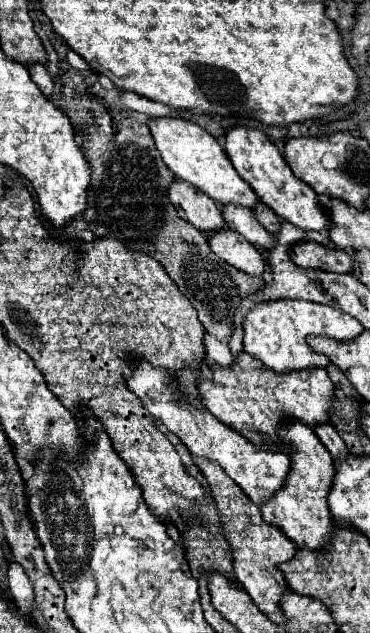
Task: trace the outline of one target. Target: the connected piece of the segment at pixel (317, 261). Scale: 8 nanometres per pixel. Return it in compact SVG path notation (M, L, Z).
M303 240L297 242L291 250L291 260L301 266L301 268L315 268L315 270L327 270L327 272L351 272L353 258L349 252L331 248L331 246L321 246L313 240Z

